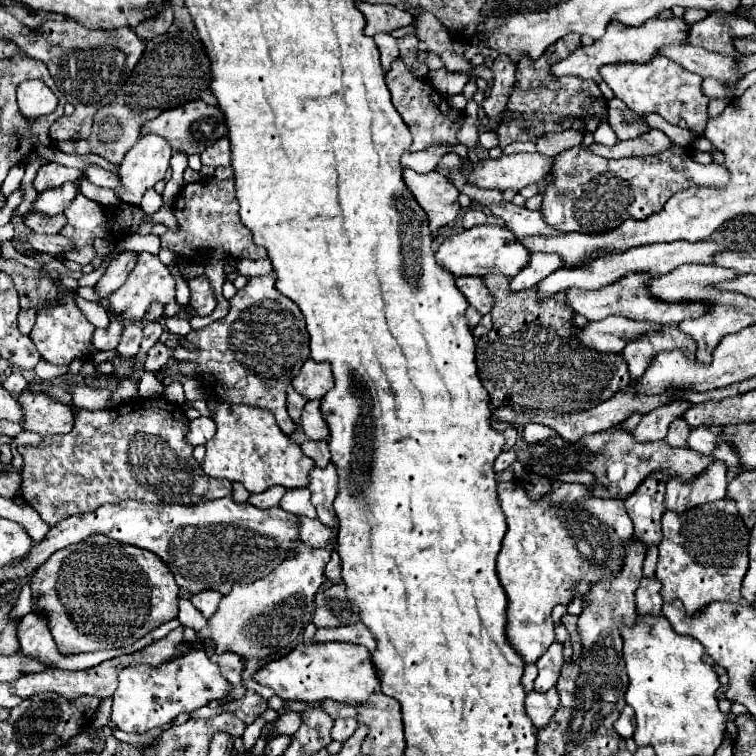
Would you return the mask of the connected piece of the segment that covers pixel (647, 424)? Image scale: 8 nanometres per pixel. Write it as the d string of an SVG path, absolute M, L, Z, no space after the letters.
M676 400L676 402L670 402L666 406L660 406L658 410L652 410L648 414L644 414L644 418L640 420L640 424L636 426L636 430L632 434L642 442L664 440L672 420L682 416L690 406L694 406L694 404L688 402L688 400L684 400L684 402Z

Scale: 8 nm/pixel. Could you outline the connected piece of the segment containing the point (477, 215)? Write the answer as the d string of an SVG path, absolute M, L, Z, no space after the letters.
M468 210L462 218L464 222L464 228L472 228L472 226L478 226L478 224L496 224L496 226L506 226L506 222L502 222L502 218L498 216L488 216L484 214L482 210Z

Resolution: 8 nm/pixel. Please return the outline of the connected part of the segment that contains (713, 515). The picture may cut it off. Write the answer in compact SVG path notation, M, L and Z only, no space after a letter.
M728 496L716 502L694 506L682 514L666 510L662 516L662 542L658 546L656 578L662 584L662 598L682 600L688 614L698 612L714 600L740 602L742 578L748 570L748 526L736 502Z

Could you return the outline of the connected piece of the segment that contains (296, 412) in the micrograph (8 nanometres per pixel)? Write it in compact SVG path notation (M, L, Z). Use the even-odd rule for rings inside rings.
M288 386L288 414L296 424L300 422L300 416L302 416L302 410L304 410L306 402L308 402L306 398L302 398L292 386Z

